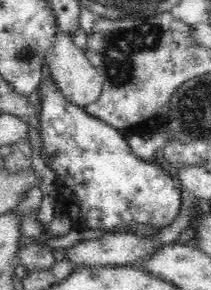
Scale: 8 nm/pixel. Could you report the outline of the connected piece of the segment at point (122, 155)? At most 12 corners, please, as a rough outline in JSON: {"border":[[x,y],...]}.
{"border":[[43,65],[41,157],[77,229],[170,225],[183,187]]}

